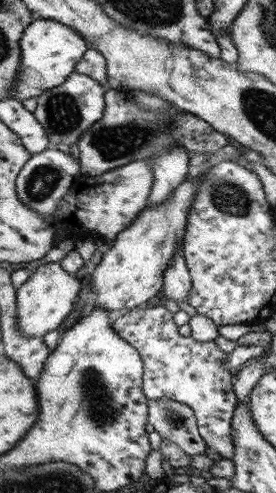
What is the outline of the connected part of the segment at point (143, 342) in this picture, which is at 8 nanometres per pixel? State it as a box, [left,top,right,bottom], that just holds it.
[113,307,236,459]

